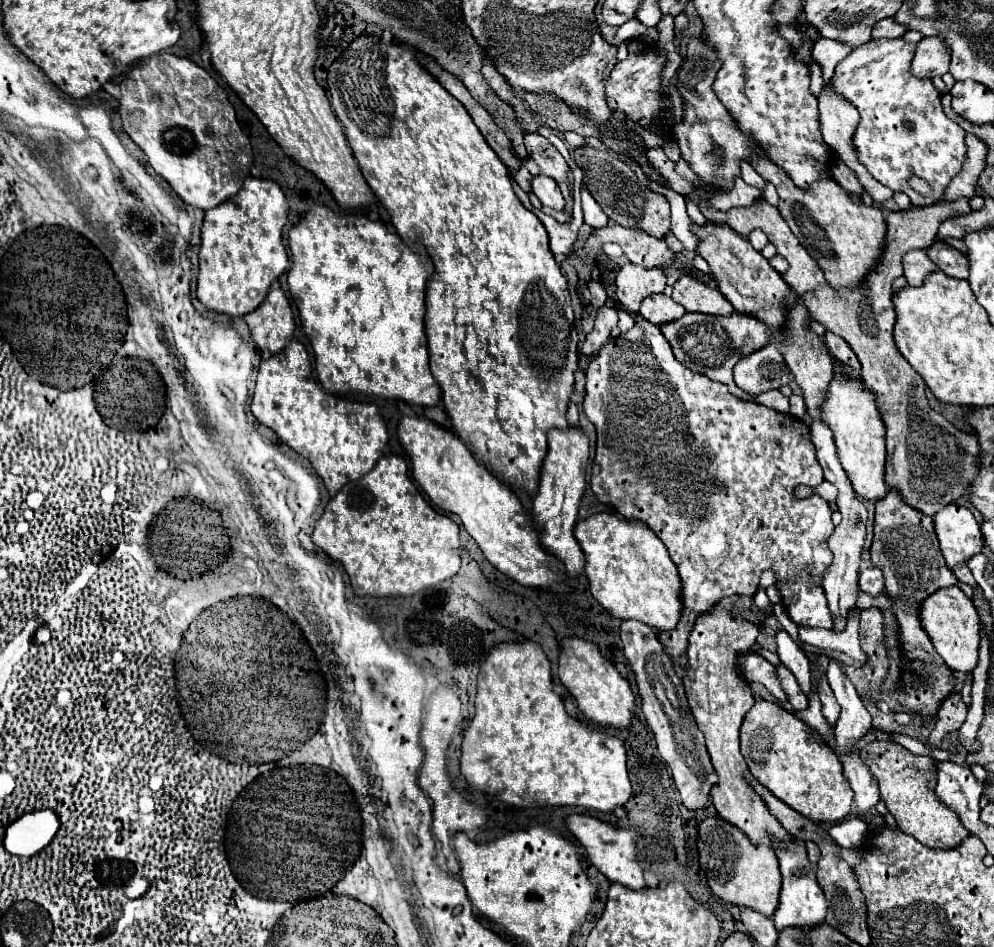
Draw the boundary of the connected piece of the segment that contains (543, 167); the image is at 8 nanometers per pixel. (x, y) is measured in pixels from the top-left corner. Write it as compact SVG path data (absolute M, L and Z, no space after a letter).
M526 134L524 146L528 150L530 160L536 162L542 176L556 180L562 188L568 186L570 180L570 166L562 158L562 154L552 146L552 142L540 134Z

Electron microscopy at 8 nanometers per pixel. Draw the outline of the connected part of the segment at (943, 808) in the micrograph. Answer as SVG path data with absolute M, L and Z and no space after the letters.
M880 740L866 744L860 750L860 756L868 764L872 776L878 780L880 796L904 834L912 834L930 848L956 848L956 844L968 838L970 832L964 828L964 824L960 824L960 818L944 802L940 802L940 798L934 792L934 758L916 756L896 742Z

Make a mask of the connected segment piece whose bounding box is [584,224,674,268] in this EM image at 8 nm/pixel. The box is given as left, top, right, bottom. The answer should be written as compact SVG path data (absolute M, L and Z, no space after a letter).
M608 224L602 230L594 230L584 242L584 252L590 254L596 262L600 262L602 247L606 242L622 246L624 256L644 268L664 268L670 266L674 260L674 254L664 240L652 238L632 228L622 228L620 224Z

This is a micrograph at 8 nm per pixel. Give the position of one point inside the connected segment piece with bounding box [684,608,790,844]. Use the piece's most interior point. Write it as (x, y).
(719, 699)

